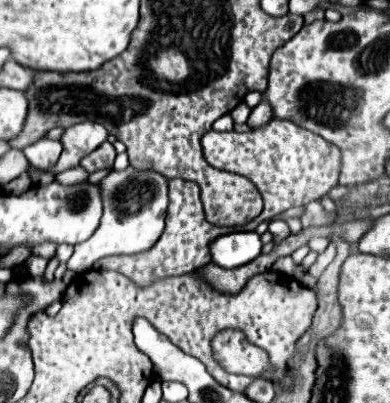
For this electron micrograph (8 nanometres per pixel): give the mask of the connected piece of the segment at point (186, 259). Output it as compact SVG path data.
M171 179L168 181L169 205L166 214L166 229L158 243L136 255L114 255L104 257L94 263L94 269L110 269L126 275L130 281L134 281L138 287L146 287L154 281L174 277L174 275L186 275L192 273L204 265L210 263L208 245L214 241L214 237L232 233L232 227L216 227L210 225L204 217L202 201L200 201L200 189L196 183L184 181L184 179Z

